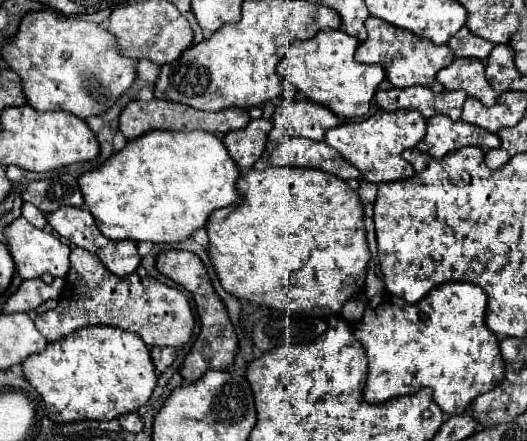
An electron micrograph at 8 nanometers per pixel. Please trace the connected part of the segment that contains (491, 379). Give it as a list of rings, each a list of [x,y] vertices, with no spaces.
[[[473,283],[437,285],[417,305],[409,305],[391,293],[375,295],[367,305],[361,327],[353,327],[353,335],[363,343],[369,359],[363,399],[379,405],[429,387],[433,401],[445,415],[463,415],[475,397],[493,389],[505,375],[499,339],[487,329],[485,311],[487,295]]]

